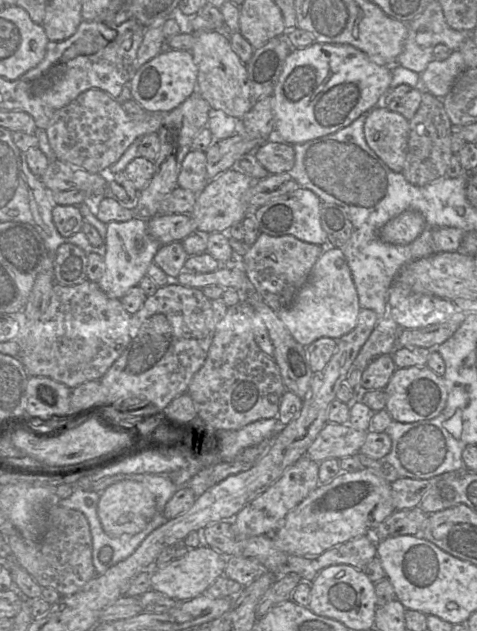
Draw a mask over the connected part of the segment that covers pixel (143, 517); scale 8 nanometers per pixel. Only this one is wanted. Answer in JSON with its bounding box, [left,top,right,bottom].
[97,480,156,537]

